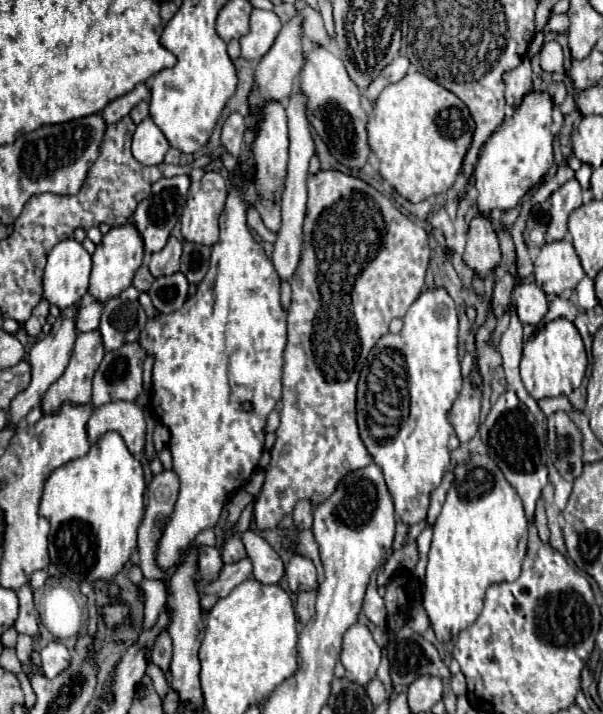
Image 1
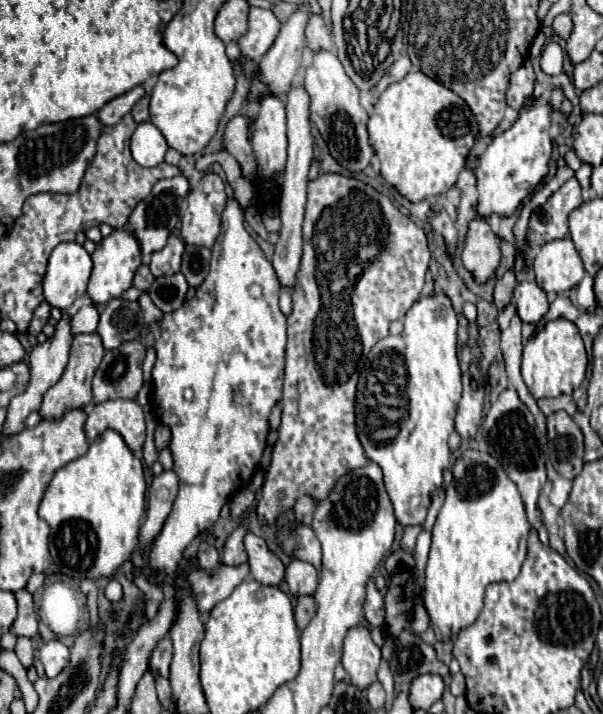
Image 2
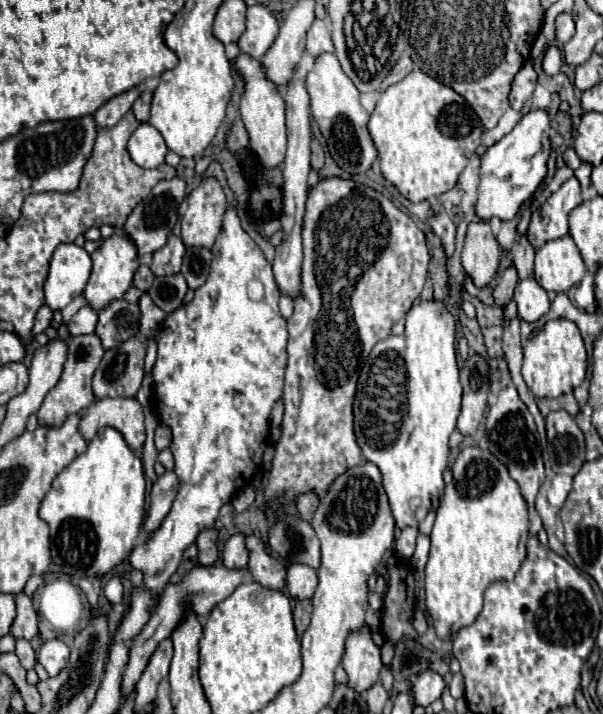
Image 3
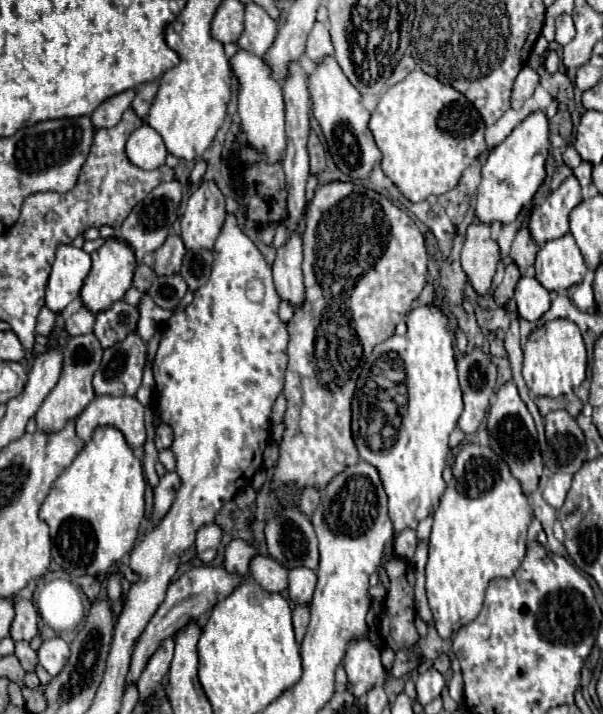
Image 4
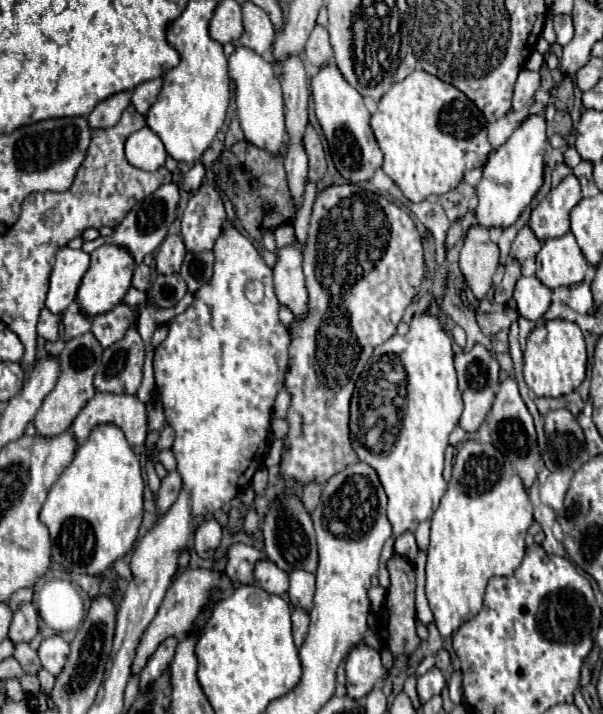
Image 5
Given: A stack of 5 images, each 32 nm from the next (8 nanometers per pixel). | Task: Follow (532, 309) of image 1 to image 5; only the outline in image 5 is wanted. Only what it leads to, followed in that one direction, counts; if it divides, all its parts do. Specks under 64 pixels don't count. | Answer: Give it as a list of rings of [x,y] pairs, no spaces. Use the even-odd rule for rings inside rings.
[[[522,276],[516,282],[514,298],[518,304],[518,314],[528,320],[538,320],[552,300],[552,290],[544,286],[536,276]]]

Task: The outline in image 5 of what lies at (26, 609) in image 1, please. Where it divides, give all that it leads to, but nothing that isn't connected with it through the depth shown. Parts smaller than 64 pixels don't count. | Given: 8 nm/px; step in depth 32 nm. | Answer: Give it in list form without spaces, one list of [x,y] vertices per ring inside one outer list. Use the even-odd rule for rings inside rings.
[[[24,604],[12,618],[8,638],[18,644],[18,642],[30,642],[38,634],[38,612],[32,604]]]

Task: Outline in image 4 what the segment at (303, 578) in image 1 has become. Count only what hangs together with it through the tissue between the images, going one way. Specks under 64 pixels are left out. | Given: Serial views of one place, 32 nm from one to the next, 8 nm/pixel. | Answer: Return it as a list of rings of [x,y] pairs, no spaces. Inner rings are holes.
[[[292,568],[288,572],[288,594],[290,600],[294,604],[304,604],[310,606],[312,602],[312,594],[316,588],[316,572],[308,570],[308,568]]]

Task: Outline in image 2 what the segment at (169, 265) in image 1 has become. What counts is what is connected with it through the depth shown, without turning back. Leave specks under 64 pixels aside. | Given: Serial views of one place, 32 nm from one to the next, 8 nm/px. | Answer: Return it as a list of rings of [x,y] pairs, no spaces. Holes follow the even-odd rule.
[[[170,236],[168,244],[152,254],[150,270],[154,276],[170,276],[180,270],[180,258],[184,252],[184,242],[178,236]]]

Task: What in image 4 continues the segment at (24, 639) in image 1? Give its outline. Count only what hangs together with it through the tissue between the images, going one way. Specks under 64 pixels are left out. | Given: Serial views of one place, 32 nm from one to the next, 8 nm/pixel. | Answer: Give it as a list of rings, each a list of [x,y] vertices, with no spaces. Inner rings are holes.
[[[16,642],[16,658],[20,660],[20,664],[22,664],[22,668],[26,670],[26,672],[34,672],[36,670],[36,666],[38,666],[38,656],[36,656],[36,652],[30,648],[30,644],[28,642]]]

